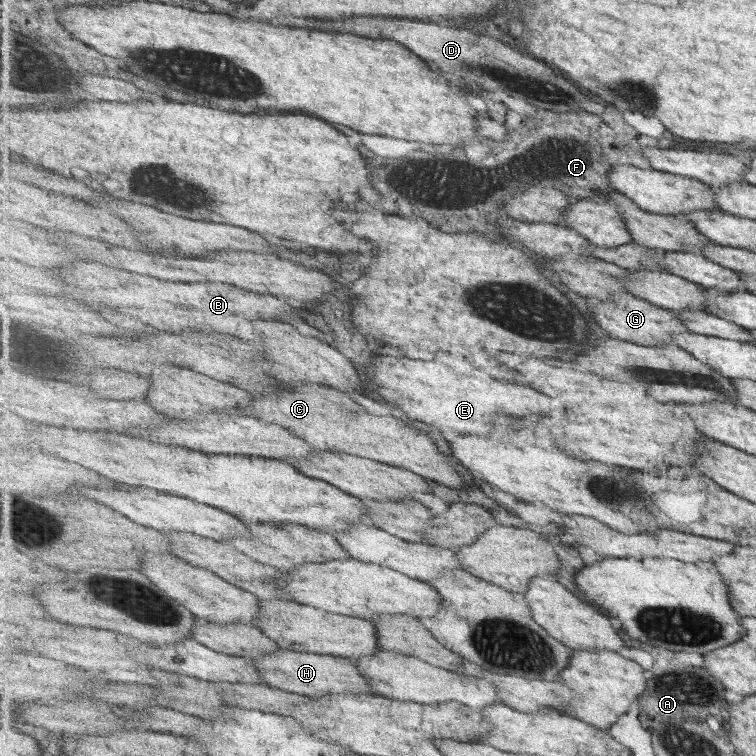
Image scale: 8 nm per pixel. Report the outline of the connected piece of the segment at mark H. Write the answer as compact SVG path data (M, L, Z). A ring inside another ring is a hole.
M280 649L273 654L266 654L265 658L261 658L259 662L256 662L255 658L255 663L259 664L263 678L269 684L273 684L275 688L287 690L287 692L323 694L323 696L328 694L332 697L343 694L348 696L374 694L368 678L362 675L355 660L347 657ZM273 666L275 666L275 674L273 674Z

